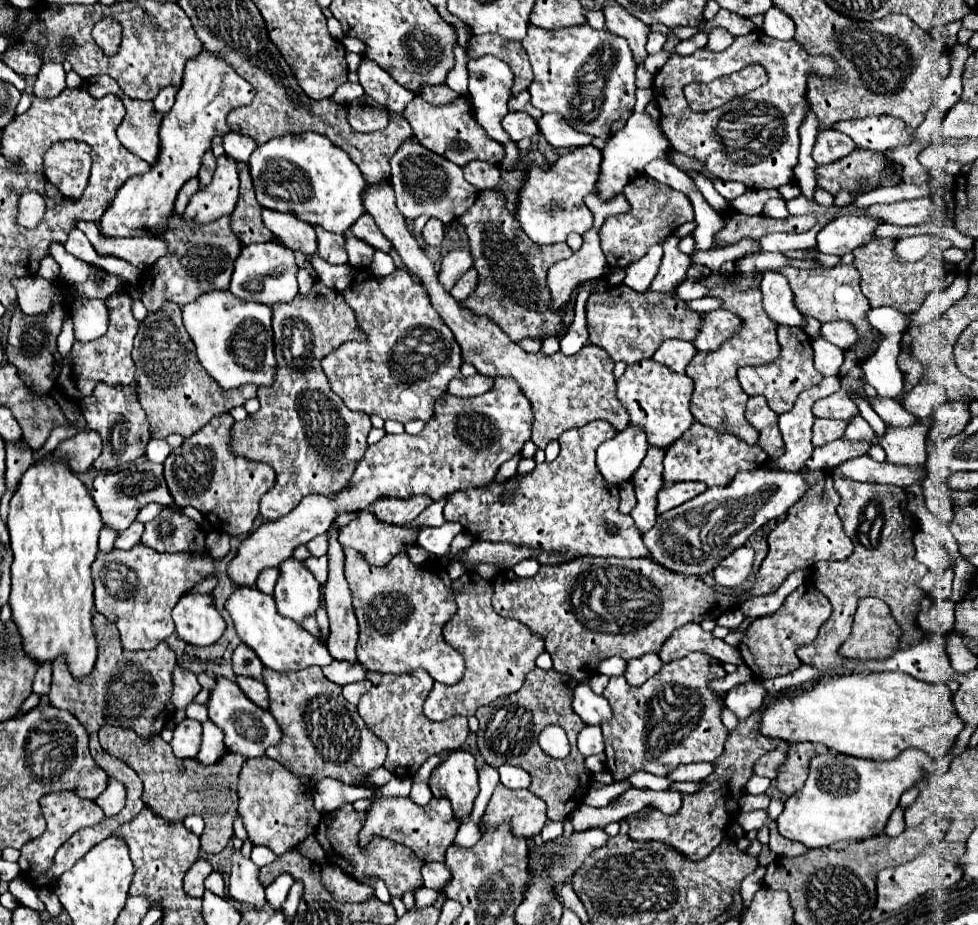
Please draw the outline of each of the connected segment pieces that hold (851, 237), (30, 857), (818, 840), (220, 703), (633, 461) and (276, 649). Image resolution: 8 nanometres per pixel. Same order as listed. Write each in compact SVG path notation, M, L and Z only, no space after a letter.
M838 216L826 228L818 232L816 248L824 254L852 252L864 244L876 240L876 228L880 222L874 222L872 216Z
M50 792L50 794L44 794L40 798L40 808L42 808L42 814L44 814L48 826L46 826L42 836L34 838L32 842L24 844L24 848L20 848L20 860L18 860L22 876L28 878L30 882L36 882L40 876L44 876L44 872L48 872L48 868L52 868L52 860L54 860L56 850L74 832L78 832L80 828L92 826L92 824L100 824L100 820L106 818L102 808L98 804L94 804L94 800L84 800L84 798L76 796L74 792Z
M908 748L894 760L886 760L886 762L844 756L832 750L828 750L826 754L818 754L810 760L810 776L804 788L786 800L784 812L778 816L778 832L784 838L802 842L808 848L824 848L838 840L862 840L876 836L882 832L890 814L898 808L900 796L926 774L926 766L930 760L932 758L926 752L920 752L918 748Z
M226 678L216 680L216 688L212 690L208 700L208 710L210 710L210 720L218 724L226 734L224 744L228 752L242 754L244 758L258 758L264 756L268 746L274 746L276 742L282 740L284 732L276 724L276 718L268 710L256 708L256 704L252 704L252 700L248 700L248 696L244 696L244 692L232 680Z
M628 426L616 438L600 444L596 452L596 464L610 484L620 484L632 478L632 472L640 466L648 450L646 436L640 428Z
M236 588L232 596L226 600L226 610L232 616L234 628L240 636L240 640L250 646L264 666L272 670L304 670L312 664L328 666L332 662L332 654L324 644L320 644L310 632L306 632L302 626L296 626L292 620L280 616L276 612L274 596L262 594L258 588Z

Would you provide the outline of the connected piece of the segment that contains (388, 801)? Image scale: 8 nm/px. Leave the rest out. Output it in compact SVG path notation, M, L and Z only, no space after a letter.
M376 794L366 810L366 824L360 832L360 844L366 846L374 834L390 838L398 844L406 844L424 862L444 862L446 848L452 844L458 822L452 818L452 808L444 798L432 798L426 806L418 806L410 798L386 798Z

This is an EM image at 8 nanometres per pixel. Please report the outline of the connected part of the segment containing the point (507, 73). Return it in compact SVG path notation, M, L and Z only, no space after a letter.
M482 56L482 58L470 58L468 62L468 72L470 72L470 84L468 84L468 92L472 98L472 110L474 110L474 118L476 122L486 130L486 134L494 140L498 140L500 144L504 144L506 148L506 158L502 168L512 168L518 162L520 150L516 148L516 144L510 140L510 136L504 132L502 128L502 116L508 112L508 98L510 98L510 86L514 80L514 74L510 70L508 64L504 64L502 60L494 58L494 56Z

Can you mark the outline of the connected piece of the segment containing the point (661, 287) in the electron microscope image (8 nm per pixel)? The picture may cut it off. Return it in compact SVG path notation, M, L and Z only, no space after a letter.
M676 234L674 236L666 236L662 240L666 260L662 262L662 266L658 270L658 276L650 284L650 290L670 292L670 290L678 288L678 284L686 278L686 268L690 266L690 256L686 256L678 248L678 242L680 242L680 238Z

